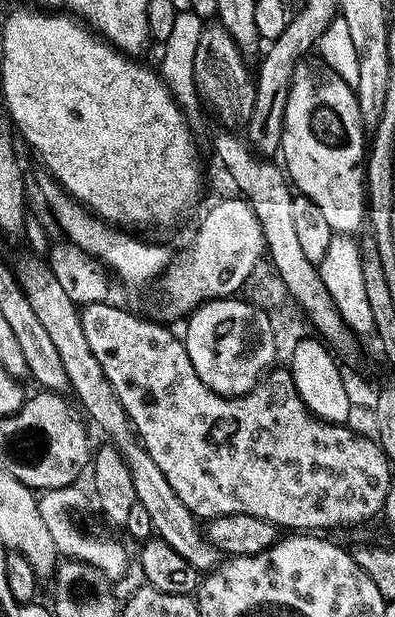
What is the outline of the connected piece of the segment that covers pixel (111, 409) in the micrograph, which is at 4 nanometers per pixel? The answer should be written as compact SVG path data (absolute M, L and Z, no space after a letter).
M38 256L29 257L16 266L18 282L33 312L36 312L41 326L45 327L49 338L56 344L64 372L67 373L69 387L78 396L77 405L81 407L84 414L86 409L85 417L91 423L94 421L110 437L107 439L112 445L122 453L122 458L126 461L126 467L129 468L132 476L132 484L136 488L137 505L148 512L149 525L152 530L154 526L155 532L159 534L157 537L167 542L176 552L180 552L180 556L184 556L184 560L188 560L188 564L195 566L198 571L209 572L215 569L220 562L219 550L206 539L199 519L194 517L184 504L184 500L180 500L180 496L172 492L172 484L168 484L164 472L156 468L156 460L152 460L150 453L136 437L130 417L124 412L112 384L104 376L100 360L96 360L92 348L88 348L88 340L84 340L80 306L63 291L63 285L57 280L47 261Z

